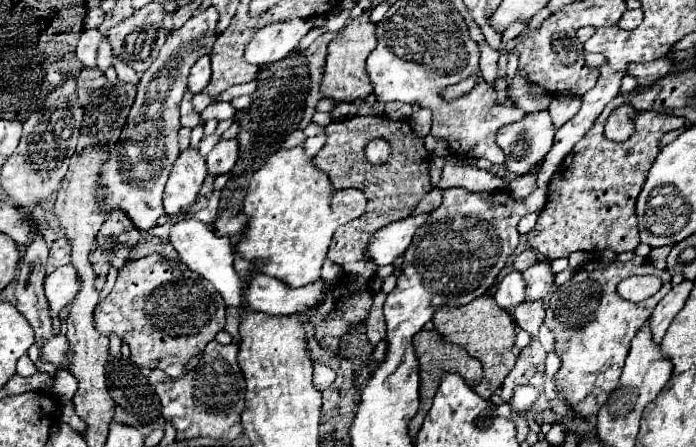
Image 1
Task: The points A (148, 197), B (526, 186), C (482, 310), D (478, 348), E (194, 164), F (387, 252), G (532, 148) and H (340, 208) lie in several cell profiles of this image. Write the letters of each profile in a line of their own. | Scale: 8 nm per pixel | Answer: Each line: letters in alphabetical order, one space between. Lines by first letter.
A
B
C D
E
F
G
H

